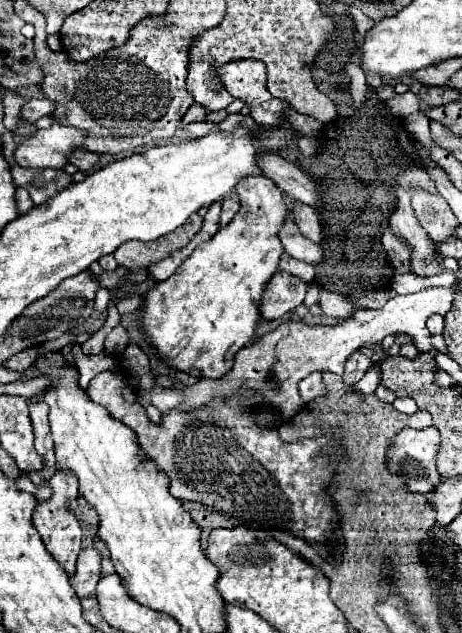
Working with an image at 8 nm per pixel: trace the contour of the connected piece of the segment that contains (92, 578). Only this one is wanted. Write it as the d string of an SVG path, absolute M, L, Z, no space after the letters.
M84 548L78 554L76 572L70 578L72 584L96 584L98 582L98 568L100 568L100 554L96 548Z

